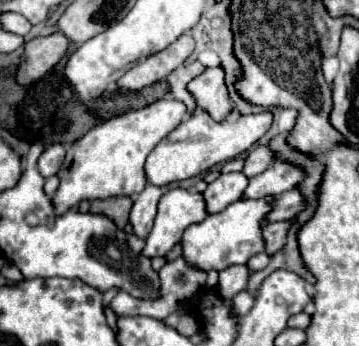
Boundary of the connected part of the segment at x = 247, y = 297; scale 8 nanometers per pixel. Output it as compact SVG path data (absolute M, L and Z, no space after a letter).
M242 290L234 296L234 308L236 308L238 316L244 316L252 304L254 304L254 296L248 290Z

